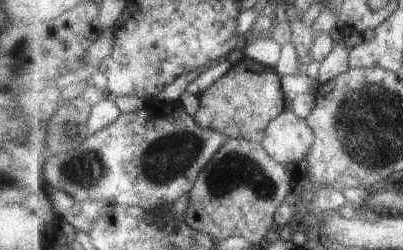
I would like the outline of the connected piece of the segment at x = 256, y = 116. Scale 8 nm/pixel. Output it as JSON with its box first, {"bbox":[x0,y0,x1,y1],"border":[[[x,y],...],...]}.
{"bbox":[194,56,287,143],"border":[[[243,56],[220,79],[199,94],[199,108],[194,119],[206,129],[213,129],[227,137],[244,138],[261,143],[273,119],[287,110],[282,89],[282,77],[275,67]]]}

